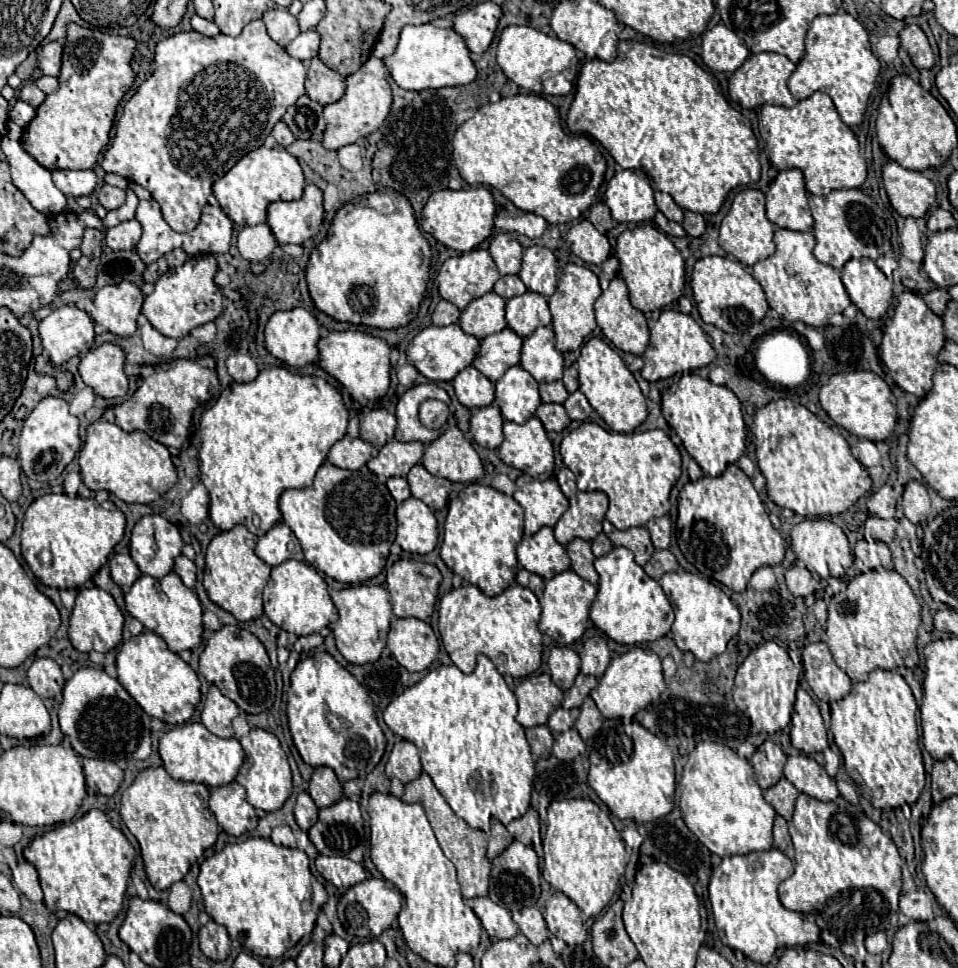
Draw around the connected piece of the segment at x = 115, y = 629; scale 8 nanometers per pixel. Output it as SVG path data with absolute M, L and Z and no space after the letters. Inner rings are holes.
M89 587L89 589L79 589L73 613L71 613L71 621L69 621L69 641L77 651L89 653L91 649L107 653L109 649L113 649L119 641L121 641L121 633L123 633L123 613L117 607L115 599L97 587Z

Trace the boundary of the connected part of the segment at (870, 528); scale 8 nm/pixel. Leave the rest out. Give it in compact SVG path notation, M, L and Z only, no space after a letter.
M869 515L864 524L864 538L869 541L885 541L891 543L895 537L895 521L893 519L881 519Z

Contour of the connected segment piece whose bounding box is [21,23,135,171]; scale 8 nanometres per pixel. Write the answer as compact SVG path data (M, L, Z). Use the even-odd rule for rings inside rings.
M75 23L67 29L67 43L63 51L63 67L59 75L59 89L45 97L39 105L35 119L25 127L23 133L23 149L39 161L45 169L93 169L97 163L99 153L109 143L109 133L113 127L113 117L119 101L123 99L125 91L133 85L133 71L131 71L131 55L135 51L135 41L131 37L107 35L95 29L85 29Z

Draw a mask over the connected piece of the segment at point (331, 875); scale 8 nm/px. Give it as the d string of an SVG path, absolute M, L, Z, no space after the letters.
M319 855L315 861L317 871L325 881L333 883L335 887L351 887L353 883L361 883L367 877L367 871L361 863L355 863L347 857L327 857Z

